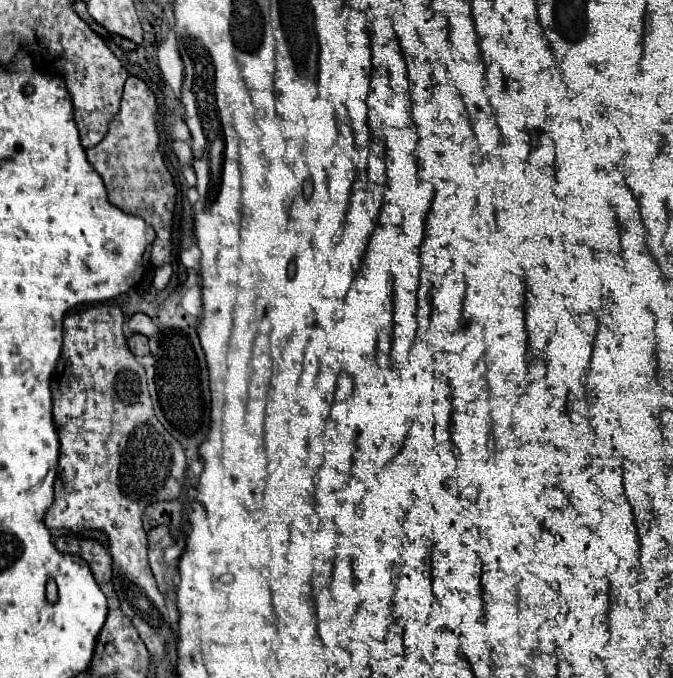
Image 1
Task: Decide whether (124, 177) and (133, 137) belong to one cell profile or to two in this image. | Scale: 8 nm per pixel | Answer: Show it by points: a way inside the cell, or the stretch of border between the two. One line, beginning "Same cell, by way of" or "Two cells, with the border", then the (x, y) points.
Same cell, by way of (130, 157)

